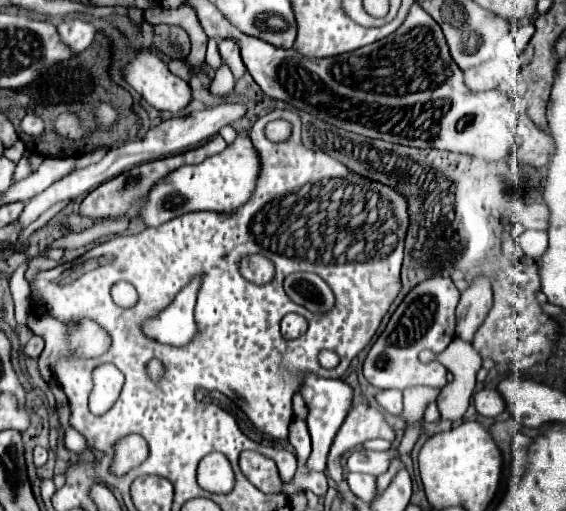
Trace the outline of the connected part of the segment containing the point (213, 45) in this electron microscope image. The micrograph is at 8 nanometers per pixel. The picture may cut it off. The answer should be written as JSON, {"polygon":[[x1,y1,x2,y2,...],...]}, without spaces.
{"polygon":[[208,40,208,52,206,52,206,64,212,70,218,70,222,66,222,58,218,54,218,42,216,40]]}

